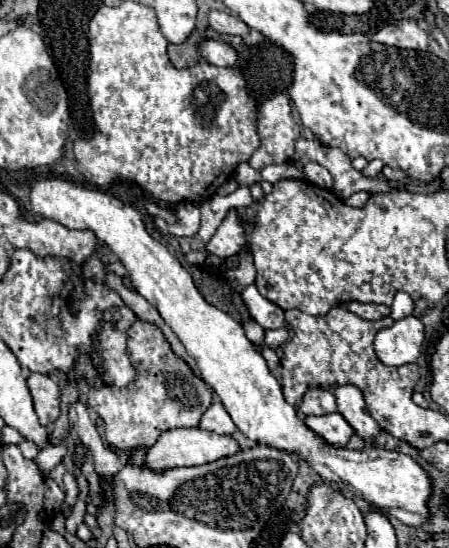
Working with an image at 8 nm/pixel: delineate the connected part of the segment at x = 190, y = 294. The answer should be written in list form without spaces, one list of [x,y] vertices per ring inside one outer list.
[[[61,177],[33,179],[29,185],[31,209],[35,213],[59,221],[69,229],[93,231],[97,239],[123,261],[137,293],[161,313],[165,323],[185,345],[187,353],[197,361],[205,383],[217,393],[235,427],[245,437],[297,453],[297,457],[311,463],[313,471],[317,471],[323,481],[343,485],[351,493],[363,497],[373,507],[389,513],[409,527],[421,527],[431,519],[429,497],[433,493],[433,483],[429,473],[413,457],[397,451],[387,451],[381,447],[367,447],[363,451],[335,449],[323,439],[317,439],[317,435],[313,435],[313,431],[299,421],[295,407],[287,405],[283,399],[279,381],[269,373],[261,353],[253,351],[253,343],[245,337],[241,323],[203,299],[189,271],[173,253],[169,253],[145,231],[137,209],[123,205],[109,193],[85,189],[83,185]]]

